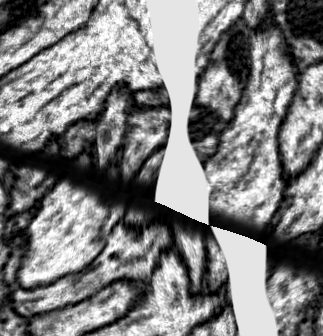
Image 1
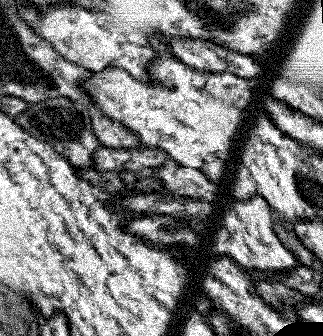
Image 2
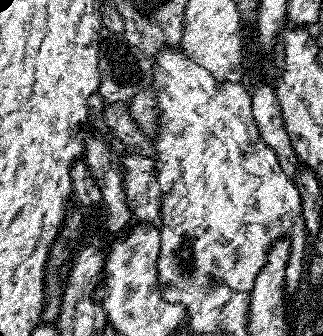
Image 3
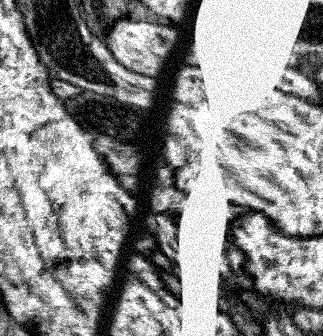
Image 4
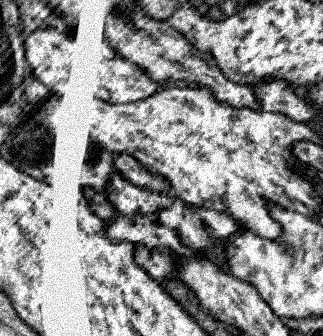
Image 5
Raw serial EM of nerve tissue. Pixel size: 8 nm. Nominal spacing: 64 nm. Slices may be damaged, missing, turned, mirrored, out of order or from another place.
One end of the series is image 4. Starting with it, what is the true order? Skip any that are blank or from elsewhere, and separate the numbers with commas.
4, 2, 3, 5, 1

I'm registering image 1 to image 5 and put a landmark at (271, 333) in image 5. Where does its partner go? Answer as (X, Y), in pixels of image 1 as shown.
(10, 208)

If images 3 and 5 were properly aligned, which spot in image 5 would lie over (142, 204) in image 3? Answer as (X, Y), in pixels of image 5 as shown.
(218, 238)

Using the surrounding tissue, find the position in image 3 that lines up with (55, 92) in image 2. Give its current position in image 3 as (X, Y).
(148, 53)

